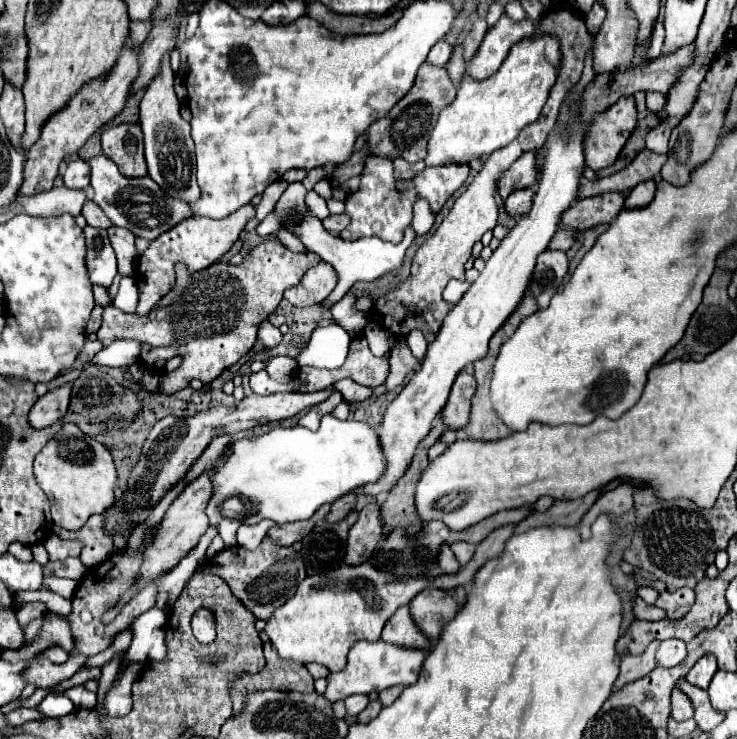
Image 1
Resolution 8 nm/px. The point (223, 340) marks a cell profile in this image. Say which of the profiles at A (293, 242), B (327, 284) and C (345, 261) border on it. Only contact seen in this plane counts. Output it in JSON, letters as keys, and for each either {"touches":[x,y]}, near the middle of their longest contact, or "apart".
{"A":{"touches":[288,247]},"B":{"touches":[300,278]},"C":{"touches":[315,253]}}

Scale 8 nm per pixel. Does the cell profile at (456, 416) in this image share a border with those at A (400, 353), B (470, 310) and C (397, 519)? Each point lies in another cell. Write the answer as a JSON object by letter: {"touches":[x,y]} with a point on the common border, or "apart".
{"A":"apart","B":{"touches":[450,390]},"C":{"touches":[443,421]}}

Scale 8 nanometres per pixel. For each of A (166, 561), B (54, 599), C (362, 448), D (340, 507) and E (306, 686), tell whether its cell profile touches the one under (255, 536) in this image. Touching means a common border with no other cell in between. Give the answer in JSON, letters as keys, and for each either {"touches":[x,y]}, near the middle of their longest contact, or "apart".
{"A":"apart","B":"apart","C":{"touches":[253,523]},"D":"apart","E":"apart"}

